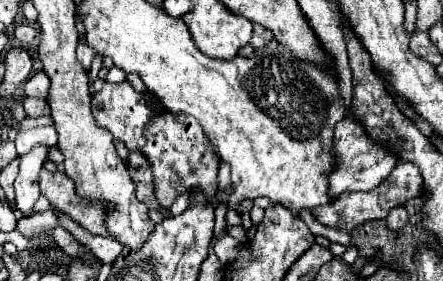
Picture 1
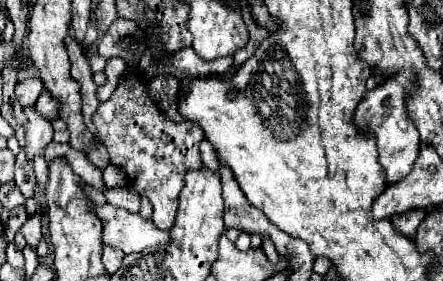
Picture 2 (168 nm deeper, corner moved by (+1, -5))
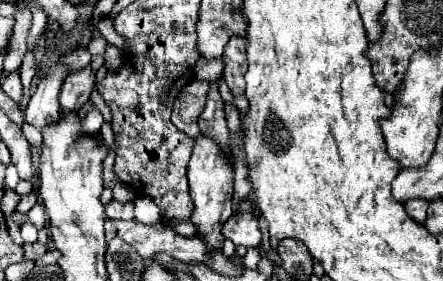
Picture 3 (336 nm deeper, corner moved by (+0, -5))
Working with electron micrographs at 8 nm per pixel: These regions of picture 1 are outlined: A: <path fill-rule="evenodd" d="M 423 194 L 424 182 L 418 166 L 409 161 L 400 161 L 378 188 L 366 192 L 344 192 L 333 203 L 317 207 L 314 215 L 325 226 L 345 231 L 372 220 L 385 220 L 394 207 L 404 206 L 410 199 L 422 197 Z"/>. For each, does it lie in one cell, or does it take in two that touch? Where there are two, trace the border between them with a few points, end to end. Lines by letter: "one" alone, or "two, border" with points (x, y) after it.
A: one

